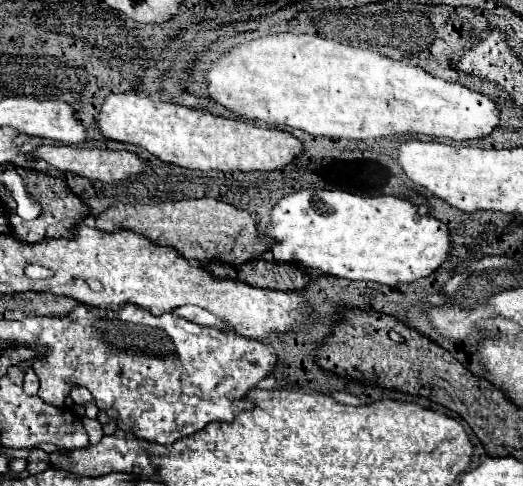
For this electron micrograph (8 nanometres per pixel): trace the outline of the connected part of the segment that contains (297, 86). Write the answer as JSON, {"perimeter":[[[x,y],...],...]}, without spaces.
{"perimeter":[[[269,34],[231,46],[211,62],[205,82],[209,98],[233,114],[261,120],[271,126],[299,128],[311,136],[367,140],[415,132],[453,140],[475,140],[487,136],[495,126],[499,126],[499,110],[483,94],[435,78],[417,66],[391,60],[379,52],[353,48],[339,40],[311,34]]]}

